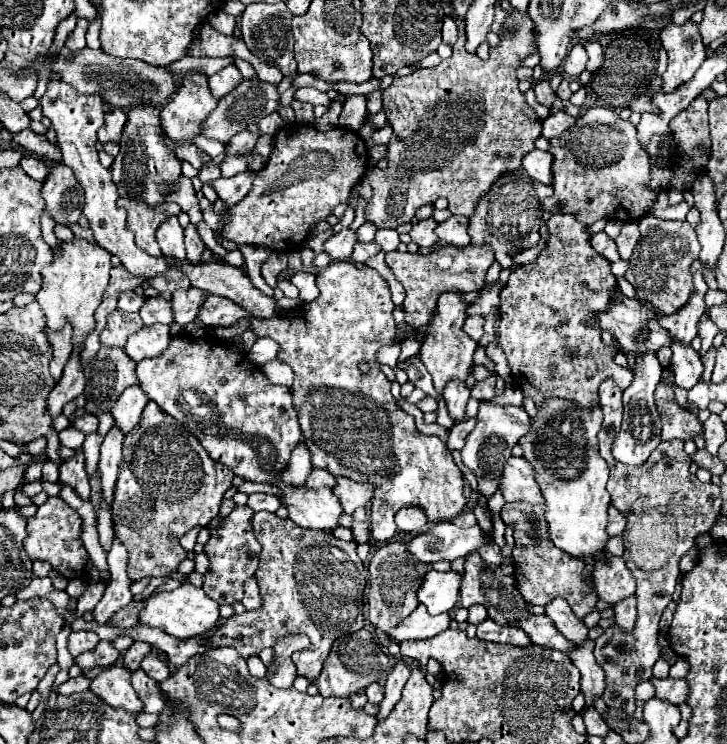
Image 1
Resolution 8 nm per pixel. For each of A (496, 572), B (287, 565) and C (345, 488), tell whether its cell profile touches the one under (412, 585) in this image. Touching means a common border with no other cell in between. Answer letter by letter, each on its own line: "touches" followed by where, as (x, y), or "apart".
A: apart
B: touches (366, 573)
C: apart

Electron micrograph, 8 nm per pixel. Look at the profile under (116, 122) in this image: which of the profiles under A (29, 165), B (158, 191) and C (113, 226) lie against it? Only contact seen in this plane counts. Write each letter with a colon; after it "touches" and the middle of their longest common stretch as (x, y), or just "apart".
A: apart
B: touches (123, 127)
C: touches (100, 127)

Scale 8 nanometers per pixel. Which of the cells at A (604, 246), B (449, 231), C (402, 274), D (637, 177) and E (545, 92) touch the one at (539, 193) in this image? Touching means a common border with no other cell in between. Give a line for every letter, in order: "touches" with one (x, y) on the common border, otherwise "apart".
A: apart
B: touches (467, 230)
C: touches (488, 248)
D: touches (547, 197)
E: apart

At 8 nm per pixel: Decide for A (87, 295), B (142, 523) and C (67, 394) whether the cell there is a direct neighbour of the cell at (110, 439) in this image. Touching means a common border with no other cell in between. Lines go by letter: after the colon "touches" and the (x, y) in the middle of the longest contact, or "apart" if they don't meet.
A: apart
B: touches (117, 471)
C: apart

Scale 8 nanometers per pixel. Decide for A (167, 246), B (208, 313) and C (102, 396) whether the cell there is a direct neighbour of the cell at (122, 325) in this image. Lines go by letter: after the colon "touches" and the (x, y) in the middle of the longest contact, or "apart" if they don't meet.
A: apart
B: apart
C: touches (112, 346)

